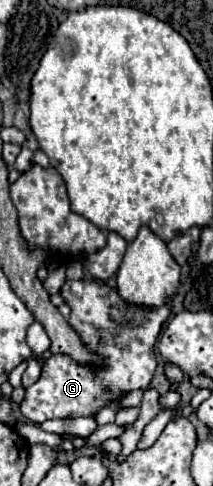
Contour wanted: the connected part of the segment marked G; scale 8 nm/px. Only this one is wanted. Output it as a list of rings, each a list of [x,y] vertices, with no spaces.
[[[66,281],[60,293],[72,309],[68,323],[78,331],[84,345],[106,357],[106,369],[98,373],[98,369],[86,369],[66,355],[52,355],[42,367],[40,379],[26,387],[26,395],[20,403],[22,415],[32,423],[42,423],[46,419],[92,417],[100,407],[114,401],[118,393],[146,389],[158,365],[154,345],[162,323],[170,315],[170,305],[158,309],[126,305],[116,289],[110,289],[100,281]]]

